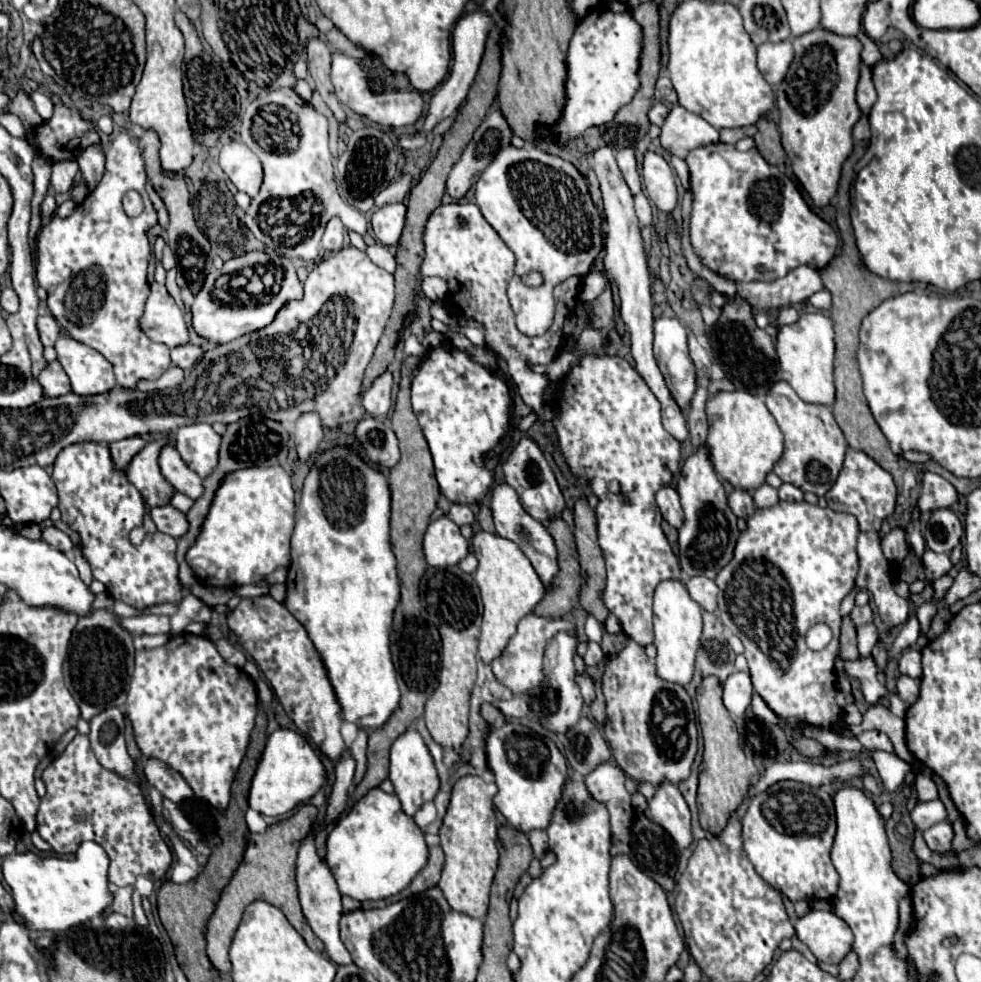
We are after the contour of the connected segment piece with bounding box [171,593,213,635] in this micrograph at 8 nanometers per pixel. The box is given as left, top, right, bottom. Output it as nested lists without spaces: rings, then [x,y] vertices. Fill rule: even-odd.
[[[187,593],[183,597],[183,601],[179,603],[179,611],[175,615],[171,615],[171,625],[173,625],[173,635],[179,635],[185,631],[185,627],[193,621],[199,623],[209,623],[213,609],[203,603],[199,597],[195,597],[193,593]]]

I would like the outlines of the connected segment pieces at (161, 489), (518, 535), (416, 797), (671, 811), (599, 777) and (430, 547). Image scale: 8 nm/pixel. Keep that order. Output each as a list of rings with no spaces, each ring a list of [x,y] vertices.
[[[165,435],[151,441],[145,449],[141,449],[127,467],[129,481],[139,489],[143,499],[151,507],[163,507],[171,501],[175,487],[163,479],[159,471],[159,455],[165,445],[175,445],[175,437]]]
[[[507,483],[497,485],[493,489],[493,497],[491,497],[491,513],[493,513],[493,523],[495,523],[495,531],[499,537],[503,539],[511,539],[531,561],[531,565],[535,567],[535,573],[539,575],[539,579],[543,581],[545,587],[551,585],[551,579],[557,575],[559,565],[557,565],[557,549],[553,543],[553,537],[549,535],[549,531],[537,521],[533,519],[521,505],[519,495],[515,493],[513,487],[509,487]]]
[[[407,729],[403,735],[399,735],[391,747],[391,771],[389,779],[395,785],[395,795],[401,799],[403,811],[407,815],[415,815],[415,811],[427,803],[433,801],[437,789],[439,789],[439,777],[437,769],[433,765],[431,753],[423,741],[423,737],[415,729]]]
[[[663,783],[657,789],[655,797],[649,801],[649,811],[653,821],[659,823],[671,835],[679,851],[691,845],[691,813],[675,785]]]
[[[603,763],[585,777],[585,787],[589,795],[609,811],[613,843],[627,841],[635,809],[631,805],[631,793],[625,789],[625,773],[613,763]]]
[[[443,515],[429,523],[423,539],[423,551],[431,567],[449,567],[469,555],[469,541],[461,535],[459,527]]]

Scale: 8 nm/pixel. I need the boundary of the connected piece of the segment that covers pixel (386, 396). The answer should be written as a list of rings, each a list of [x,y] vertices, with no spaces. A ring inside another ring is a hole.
[[[385,371],[379,375],[373,385],[363,393],[363,407],[375,419],[385,419],[391,409],[391,389],[393,389],[393,375]]]

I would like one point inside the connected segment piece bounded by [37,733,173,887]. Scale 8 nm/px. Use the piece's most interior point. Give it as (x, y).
(84, 802)

